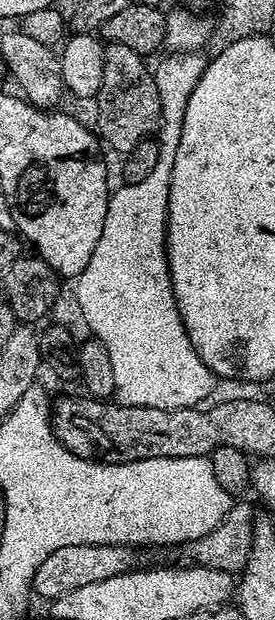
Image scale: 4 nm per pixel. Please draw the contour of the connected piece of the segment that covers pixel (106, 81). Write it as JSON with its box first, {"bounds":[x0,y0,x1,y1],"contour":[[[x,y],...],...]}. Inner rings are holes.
{"bounds":[95,42,161,154],"contour":[[[109,42],[105,44],[103,54],[103,82],[97,91],[95,103],[97,103],[97,124],[101,127],[99,136],[106,145],[109,144],[120,154],[127,154],[132,149],[134,140],[141,133],[148,132],[149,128],[158,131],[161,123],[161,103],[159,102],[159,90],[155,82],[150,83],[153,77],[150,65],[145,65],[144,55],[141,52],[131,50],[131,46],[120,42]]]}

